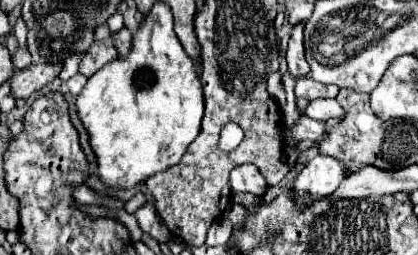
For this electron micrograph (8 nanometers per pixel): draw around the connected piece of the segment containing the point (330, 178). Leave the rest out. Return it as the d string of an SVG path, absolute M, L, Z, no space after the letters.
M318 154L312 162L308 162L294 182L294 196L300 204L306 204L320 196L330 196L338 190L338 186L352 174L352 170L344 168L340 160L334 156Z

